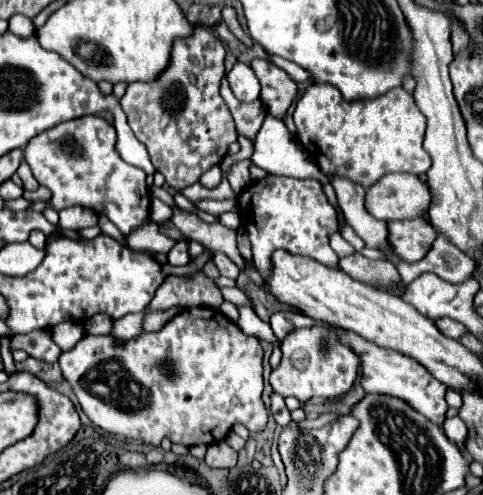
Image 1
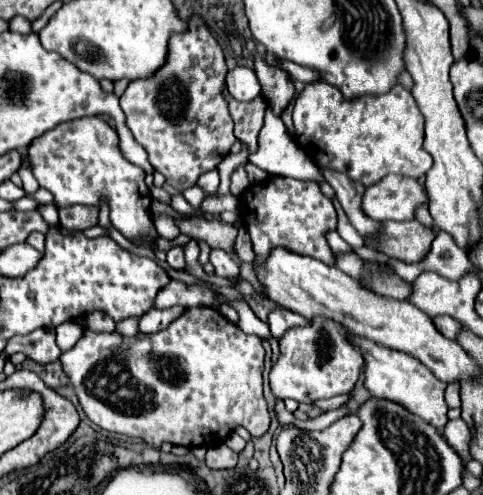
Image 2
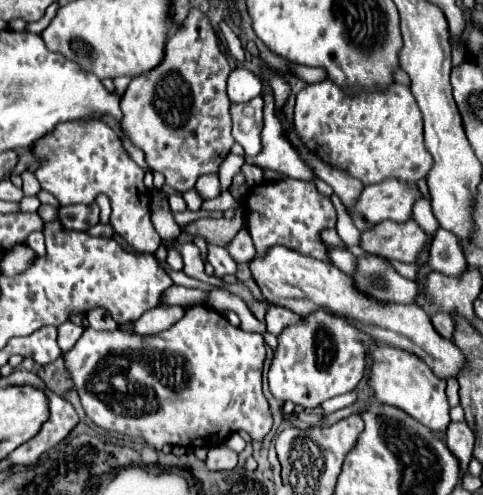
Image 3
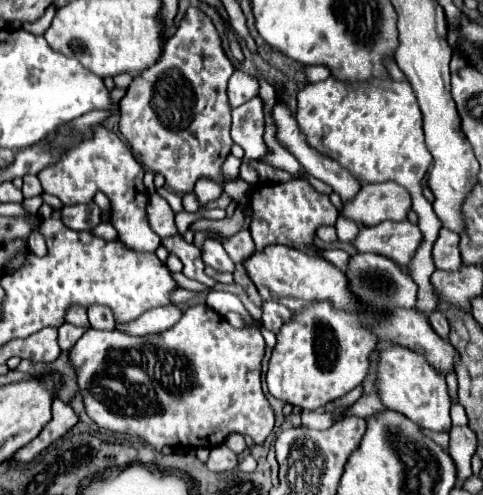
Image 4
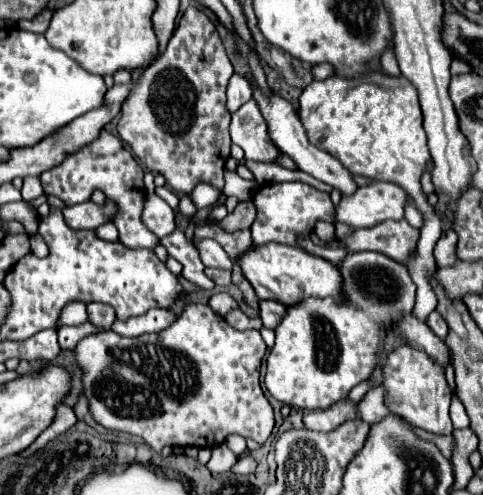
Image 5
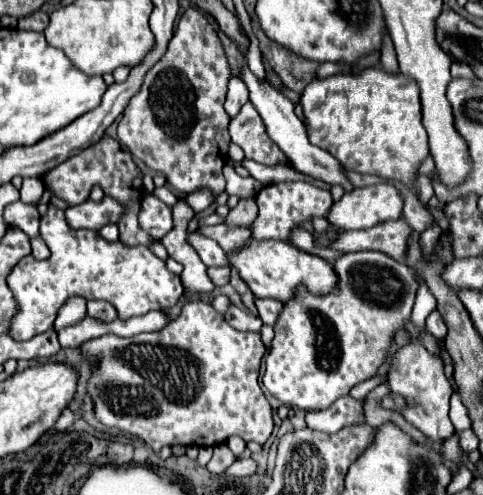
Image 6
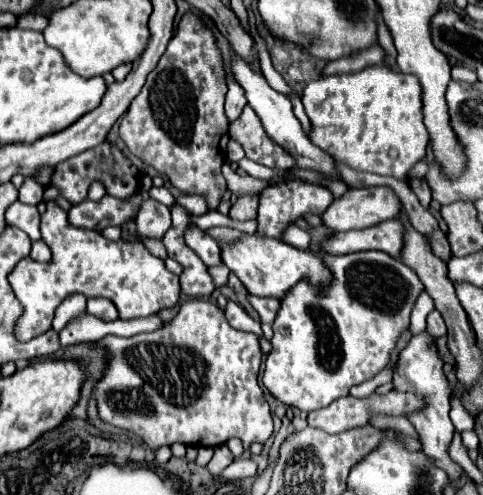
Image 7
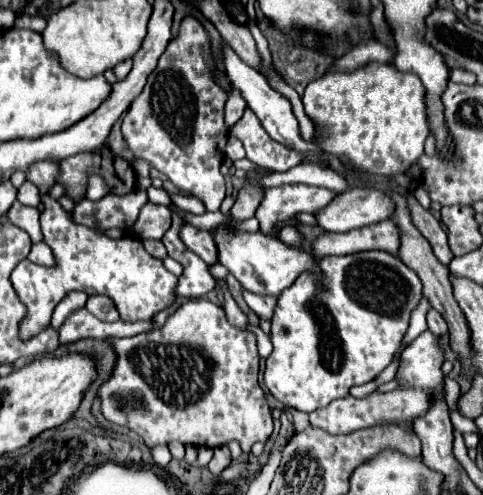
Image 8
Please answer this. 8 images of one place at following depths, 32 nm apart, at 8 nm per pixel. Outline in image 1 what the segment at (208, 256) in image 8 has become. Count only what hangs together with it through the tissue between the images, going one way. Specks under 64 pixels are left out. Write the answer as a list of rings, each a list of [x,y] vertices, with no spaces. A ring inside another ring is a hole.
[[[216,252],[216,254],[212,254],[212,260],[214,260],[214,264],[218,266],[218,270],[220,270],[222,276],[228,276],[228,278],[232,278],[232,280],[238,278],[240,270],[238,270],[238,266],[236,266],[236,264],[226,256],[226,254]]]

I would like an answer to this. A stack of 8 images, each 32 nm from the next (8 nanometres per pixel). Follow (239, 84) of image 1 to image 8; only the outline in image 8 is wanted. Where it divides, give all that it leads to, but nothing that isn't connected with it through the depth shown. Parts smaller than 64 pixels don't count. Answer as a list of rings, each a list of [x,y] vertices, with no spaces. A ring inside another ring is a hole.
[[[230,84],[230,92],[228,92],[228,100],[226,100],[226,126],[228,128],[232,124],[236,124],[236,120],[240,120],[244,108],[246,108],[244,96],[240,94],[240,90],[236,86]]]

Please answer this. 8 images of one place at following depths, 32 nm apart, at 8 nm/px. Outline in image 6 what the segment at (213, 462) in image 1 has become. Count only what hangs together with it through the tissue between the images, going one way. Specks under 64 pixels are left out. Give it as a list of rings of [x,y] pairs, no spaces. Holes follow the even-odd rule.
[[[218,444],[214,448],[214,456],[212,456],[212,460],[208,462],[206,468],[212,474],[222,474],[222,472],[226,472],[234,464],[234,460],[236,460],[236,456],[230,452],[230,448],[226,444]]]

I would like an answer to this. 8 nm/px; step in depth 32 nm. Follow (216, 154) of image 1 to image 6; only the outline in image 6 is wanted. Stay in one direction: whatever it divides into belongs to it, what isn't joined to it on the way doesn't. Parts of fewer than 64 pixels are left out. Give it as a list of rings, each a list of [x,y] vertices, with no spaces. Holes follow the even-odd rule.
[[[188,8],[168,44],[166,54],[148,70],[140,90],[130,98],[118,122],[118,140],[128,146],[144,166],[166,176],[166,182],[180,194],[196,188],[224,192],[222,168],[228,160],[228,122],[224,110],[226,86],[232,68],[214,26],[206,16]]]

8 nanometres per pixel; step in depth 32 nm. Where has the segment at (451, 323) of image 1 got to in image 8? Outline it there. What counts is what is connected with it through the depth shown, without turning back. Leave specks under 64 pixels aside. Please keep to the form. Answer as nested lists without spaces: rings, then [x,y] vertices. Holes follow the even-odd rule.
[[[436,310],[428,312],[428,330],[434,336],[444,336],[446,334],[446,322],[444,322],[444,318]]]

